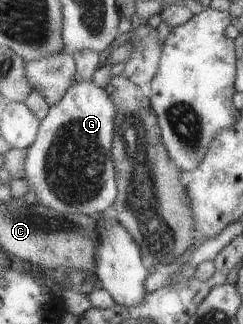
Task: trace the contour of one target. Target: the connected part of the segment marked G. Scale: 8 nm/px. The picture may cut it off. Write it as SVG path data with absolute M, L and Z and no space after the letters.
M91 80L75 81L65 96L40 120L37 136L27 147L25 178L37 202L61 213L99 216L118 193L111 152L117 108L105 88Z

